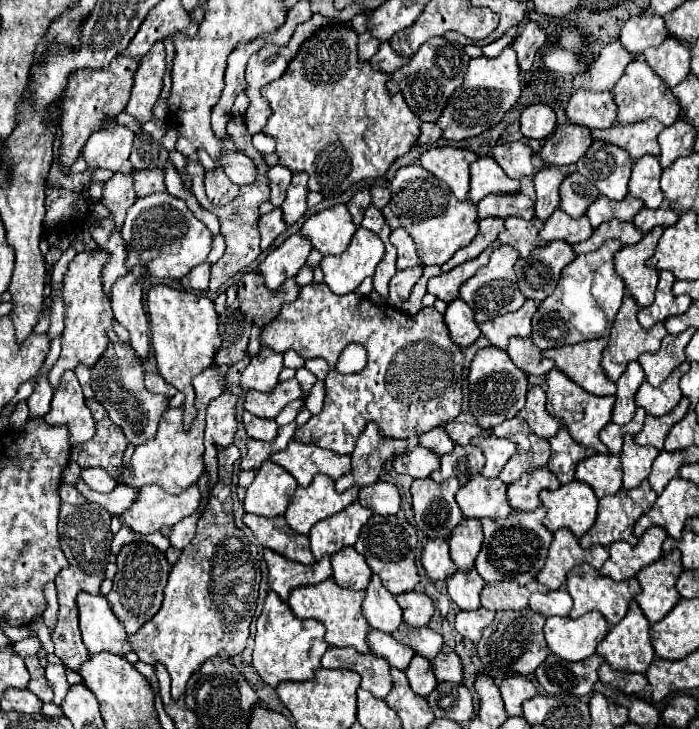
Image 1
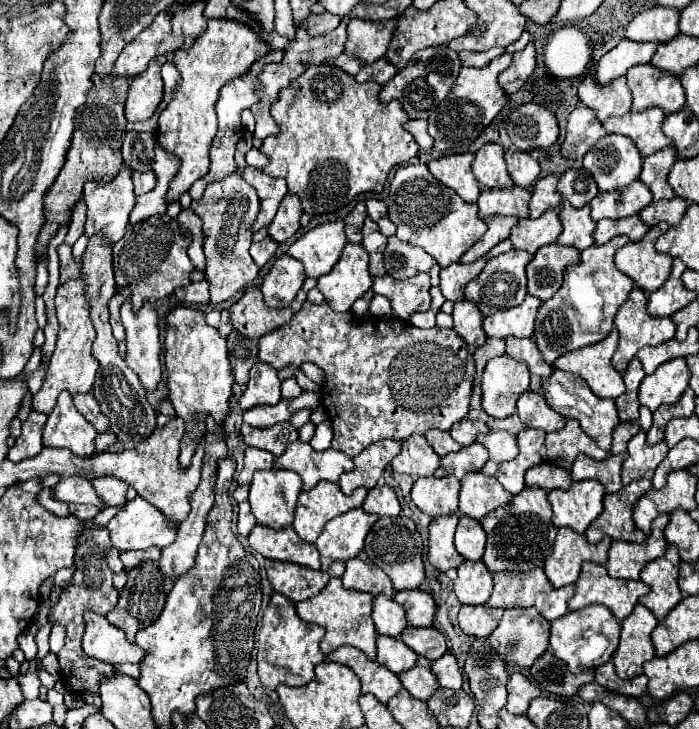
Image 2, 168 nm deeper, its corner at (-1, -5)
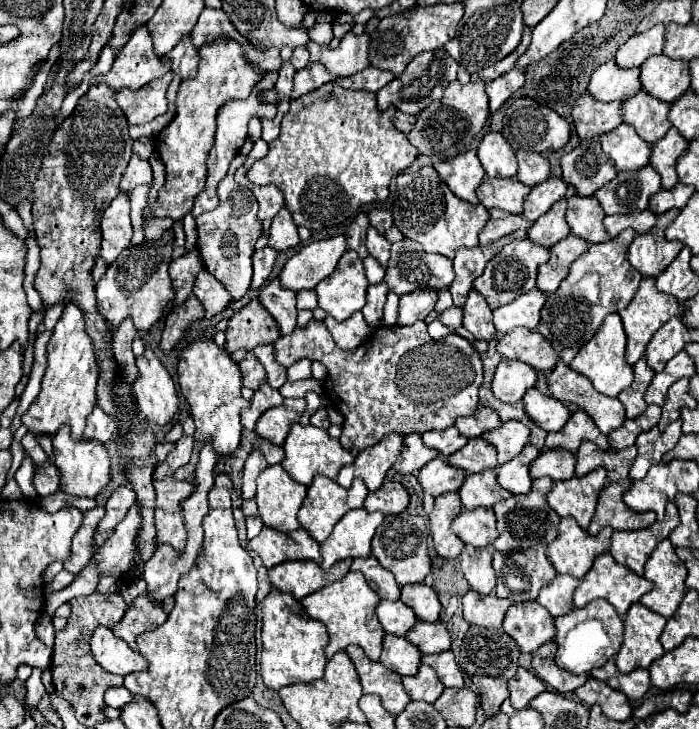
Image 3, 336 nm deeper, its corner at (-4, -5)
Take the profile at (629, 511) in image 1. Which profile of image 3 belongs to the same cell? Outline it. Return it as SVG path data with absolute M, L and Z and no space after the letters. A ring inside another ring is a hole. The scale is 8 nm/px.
M623 479L619 483L607 485L601 491L597 511L587 529L589 535L597 535L603 527L613 527L619 531L635 531L651 527L655 523L653 513L635 513L623 503L623 495L631 485L633 485L631 479Z

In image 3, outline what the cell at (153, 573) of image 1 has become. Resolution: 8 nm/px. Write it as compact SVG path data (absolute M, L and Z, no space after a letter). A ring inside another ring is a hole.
M143 593L127 607L121 623L117 623L117 627L113 627L113 633L117 637L121 637L123 641L127 641L127 645L133 651L137 651L135 637L143 631L151 631L151 629L159 627L165 619L167 619L167 613L163 611L163 605L153 603L153 599L149 599L149 595Z

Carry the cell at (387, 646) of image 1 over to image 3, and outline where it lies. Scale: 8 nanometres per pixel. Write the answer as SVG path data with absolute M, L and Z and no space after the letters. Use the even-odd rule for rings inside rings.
M385 635L379 661L399 675L415 675L421 663L421 653L405 637Z

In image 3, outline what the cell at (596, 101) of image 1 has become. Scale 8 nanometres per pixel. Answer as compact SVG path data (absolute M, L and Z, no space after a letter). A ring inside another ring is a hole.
M611 59L593 71L587 89L597 101L603 103L627 101L641 91L639 69L621 69Z

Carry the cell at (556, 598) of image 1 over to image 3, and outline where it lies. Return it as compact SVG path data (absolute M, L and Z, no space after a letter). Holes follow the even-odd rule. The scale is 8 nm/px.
M557 575L551 585L543 587L537 601L553 615L561 617L573 609L573 591L577 589L579 579L571 575Z

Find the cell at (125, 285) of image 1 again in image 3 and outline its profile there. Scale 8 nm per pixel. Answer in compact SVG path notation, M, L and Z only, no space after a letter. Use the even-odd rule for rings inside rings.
M145 343L145 353L137 357L137 369L139 375L133 383L133 393L139 409L149 421L167 425L179 407L179 397L169 371L163 367L149 343Z

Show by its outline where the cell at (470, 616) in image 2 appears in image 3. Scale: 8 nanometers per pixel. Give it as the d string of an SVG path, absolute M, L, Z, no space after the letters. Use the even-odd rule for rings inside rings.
M469 591L463 597L463 617L469 625L479 627L501 627L505 609L513 605L511 599L497 599L495 595L477 595L475 591Z

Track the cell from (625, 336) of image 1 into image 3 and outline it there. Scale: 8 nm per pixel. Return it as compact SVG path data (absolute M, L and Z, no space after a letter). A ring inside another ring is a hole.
M643 277L633 301L619 311L621 315L621 321L623 321L623 327L625 327L625 333L627 333L627 349L625 349L625 361L629 365L635 365L639 357L643 357L643 351L647 347L647 343L651 341L651 337L655 335L655 331L667 323L671 317L677 317L681 315L681 305L677 303L677 299L657 291L655 287L655 279L653 277Z

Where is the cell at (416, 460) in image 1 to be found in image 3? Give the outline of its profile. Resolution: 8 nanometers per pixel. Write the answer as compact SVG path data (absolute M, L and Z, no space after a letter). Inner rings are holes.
M407 435L405 437L405 449L403 453L397 457L393 469L401 475L409 475L409 473L417 473L421 467L425 467L425 463L429 463L431 459L437 459L437 451L429 449L423 445L421 435Z

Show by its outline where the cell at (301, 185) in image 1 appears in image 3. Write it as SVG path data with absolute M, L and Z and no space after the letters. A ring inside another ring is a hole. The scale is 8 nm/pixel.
M283 207L273 223L271 223L271 233L269 233L269 247L277 249L277 251L285 251L289 247L295 247L299 243L299 235L297 235L297 225L293 223L293 217L289 215L289 211Z

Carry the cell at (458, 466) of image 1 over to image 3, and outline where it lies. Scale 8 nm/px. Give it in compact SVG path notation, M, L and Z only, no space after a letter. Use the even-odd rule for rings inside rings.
M469 439L465 447L449 455L449 465L459 467L465 473L481 473L485 469L493 469L497 465L497 451L483 439Z

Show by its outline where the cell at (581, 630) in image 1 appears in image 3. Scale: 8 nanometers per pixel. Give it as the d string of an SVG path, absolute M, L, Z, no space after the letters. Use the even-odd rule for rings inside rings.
M595 599L581 609L573 609L571 613L557 617L555 625L557 625L555 663L573 675L583 675L595 667L601 667L621 649L623 621L613 609L613 605L605 599Z

